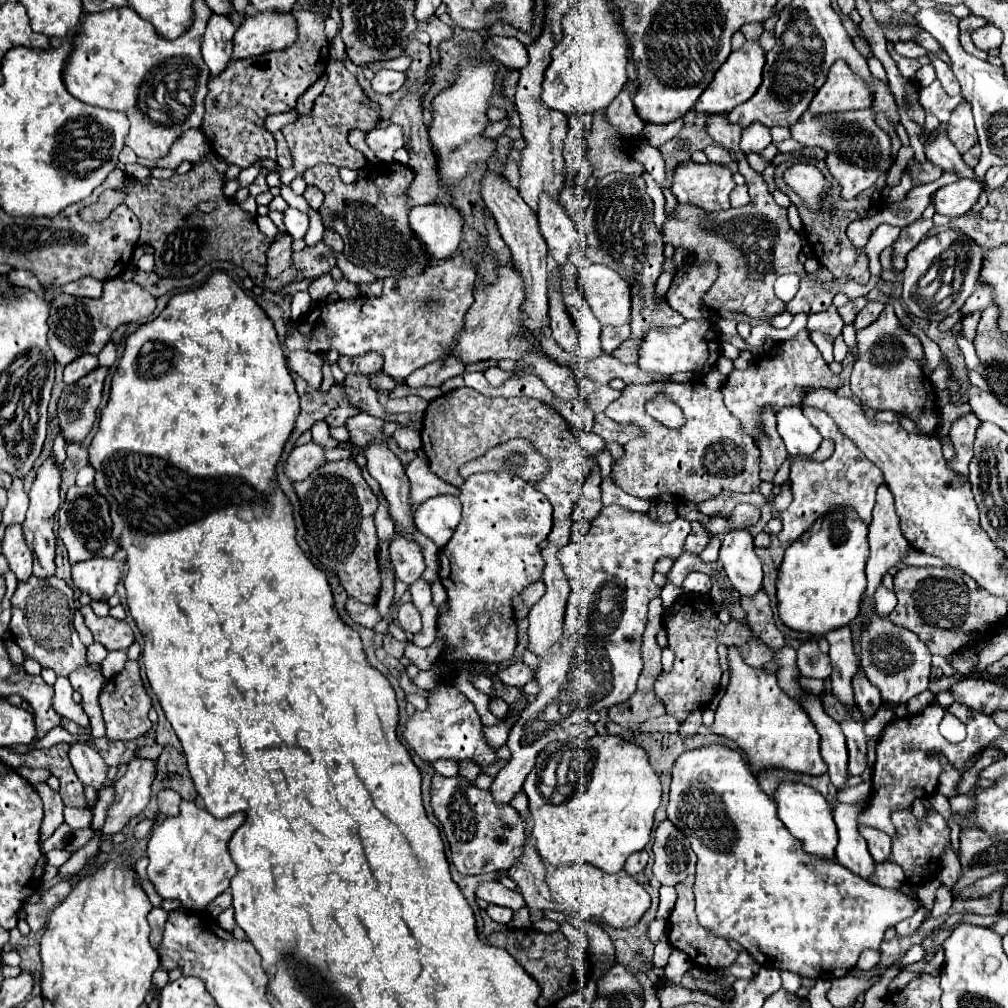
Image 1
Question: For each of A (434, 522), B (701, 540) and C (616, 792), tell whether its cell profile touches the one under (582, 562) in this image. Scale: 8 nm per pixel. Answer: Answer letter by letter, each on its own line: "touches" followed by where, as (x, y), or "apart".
A: apart
B: touches (686, 537)
C: touches (523, 782)

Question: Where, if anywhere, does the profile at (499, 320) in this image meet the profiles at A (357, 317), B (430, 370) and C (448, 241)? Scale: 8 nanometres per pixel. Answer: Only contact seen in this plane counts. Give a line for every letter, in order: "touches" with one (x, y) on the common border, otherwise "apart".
A: touches (463, 319)
B: touches (457, 358)
C: apart

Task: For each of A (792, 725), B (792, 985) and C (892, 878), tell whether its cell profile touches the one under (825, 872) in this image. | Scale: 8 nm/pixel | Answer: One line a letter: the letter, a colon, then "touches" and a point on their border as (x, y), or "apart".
A: touches (744, 758)
B: touches (791, 971)
C: touches (881, 886)

